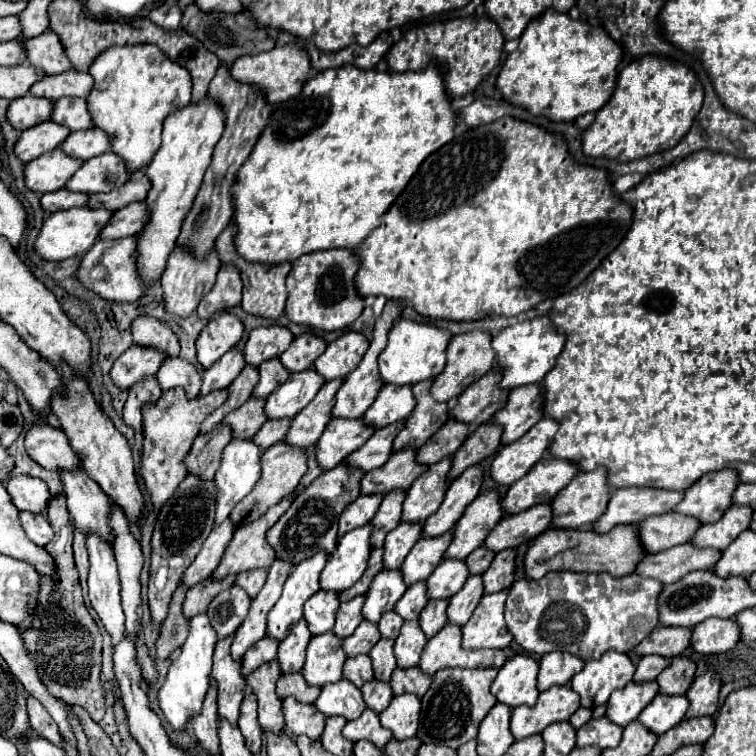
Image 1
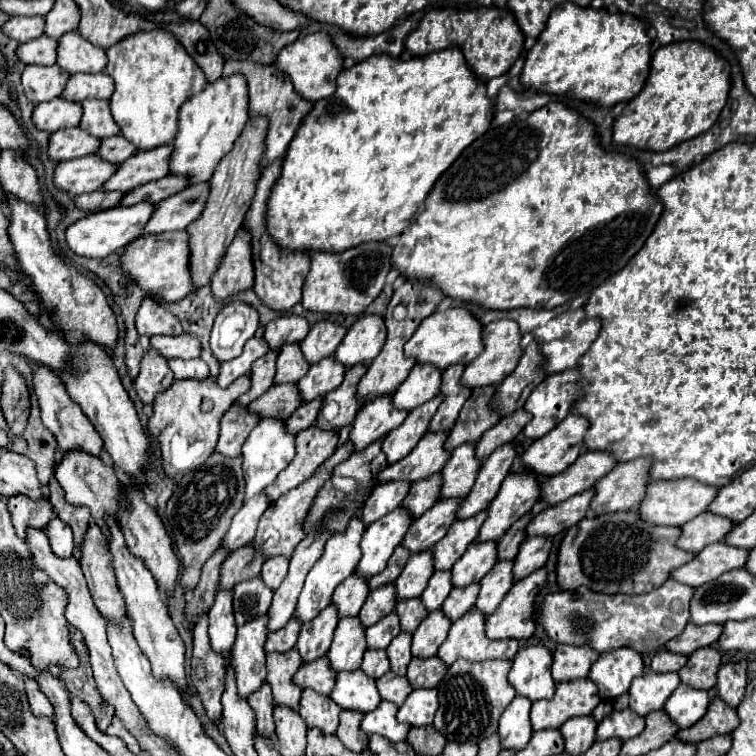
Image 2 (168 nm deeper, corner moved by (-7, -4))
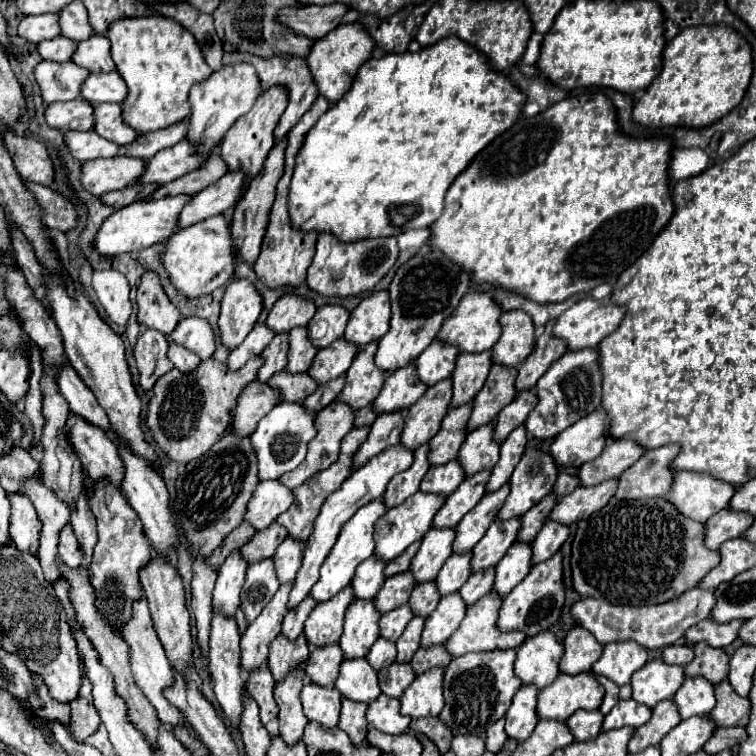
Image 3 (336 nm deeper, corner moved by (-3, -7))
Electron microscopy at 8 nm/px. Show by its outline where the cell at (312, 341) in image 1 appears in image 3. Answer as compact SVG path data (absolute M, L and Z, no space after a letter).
M321 305L309 321L309 337L317 349L327 347L345 331L349 311L343 305Z

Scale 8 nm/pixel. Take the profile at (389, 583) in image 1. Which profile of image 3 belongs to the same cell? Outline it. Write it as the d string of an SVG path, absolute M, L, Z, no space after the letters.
M429 529L425 533L421 541L421 549L417 551L411 563L411 571L417 583L435 579L435 575L439 573L439 567L443 567L447 557L451 557L453 553L453 541L455 541L455 529L447 529L447 531Z

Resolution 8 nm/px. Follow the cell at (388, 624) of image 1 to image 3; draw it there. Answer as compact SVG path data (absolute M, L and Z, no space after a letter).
M427 581L427 583L415 585L409 605L415 615L427 617L437 607L439 599L441 599L441 595L439 595L439 591L435 591L435 581Z

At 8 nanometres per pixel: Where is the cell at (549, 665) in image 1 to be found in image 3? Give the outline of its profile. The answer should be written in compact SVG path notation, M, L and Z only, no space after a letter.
M575 625L563 639L565 653L559 663L559 669L569 675L577 675L583 671L591 671L593 663L599 659L603 645L597 643L597 639L583 627Z

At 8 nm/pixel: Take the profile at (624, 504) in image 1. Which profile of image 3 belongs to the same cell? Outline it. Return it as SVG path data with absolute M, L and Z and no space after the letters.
M677 471L669 493L669 501L687 517L707 521L711 515L729 507L735 493L731 483L699 475L697 471Z

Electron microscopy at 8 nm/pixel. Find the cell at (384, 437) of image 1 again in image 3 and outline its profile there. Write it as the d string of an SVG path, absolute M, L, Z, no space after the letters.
M451 377L429 387L421 399L407 409L401 443L409 449L427 443L439 431L439 423L449 409L447 403L451 403Z

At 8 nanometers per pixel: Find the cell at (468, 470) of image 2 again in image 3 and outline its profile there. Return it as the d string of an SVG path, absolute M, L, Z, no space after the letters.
M487 423L487 427L479 427L479 431L471 431L471 435L467 435L467 441L459 451L459 461L467 475L491 469L497 463L501 443L495 443L493 429L495 423Z

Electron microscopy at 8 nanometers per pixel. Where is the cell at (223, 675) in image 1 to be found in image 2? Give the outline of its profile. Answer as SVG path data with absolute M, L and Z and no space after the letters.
M267 616L249 620L241 628L237 628L229 666L235 672L239 698L249 698L251 692L259 690L259 686L265 682L267 674L263 652L265 638L267 638Z

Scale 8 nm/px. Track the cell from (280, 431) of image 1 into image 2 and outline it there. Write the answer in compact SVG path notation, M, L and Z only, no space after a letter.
M319 398L319 400L309 402L309 404L299 406L299 408L291 414L291 418L285 422L287 432L297 434L297 432L301 432L301 430L305 430L305 428L313 426L313 422L315 422L315 418L317 418L319 408L321 408L321 398Z

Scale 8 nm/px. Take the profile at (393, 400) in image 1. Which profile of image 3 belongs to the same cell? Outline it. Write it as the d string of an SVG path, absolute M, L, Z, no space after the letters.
M431 343L423 351L423 355L419 355L419 359L415 361L419 379L427 385L435 385L437 381L449 377L455 367L457 355L459 351L455 351L455 347L443 347L443 343Z

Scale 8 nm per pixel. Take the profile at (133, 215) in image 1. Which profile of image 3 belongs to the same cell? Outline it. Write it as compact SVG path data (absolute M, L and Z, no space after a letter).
M231 171L223 175L217 183L209 185L201 193L195 193L191 201L183 207L179 217L179 229L195 225L207 217L229 213L243 193L243 175L239 171Z

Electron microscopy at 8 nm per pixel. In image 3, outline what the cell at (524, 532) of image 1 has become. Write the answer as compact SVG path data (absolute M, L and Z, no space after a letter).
M609 479L605 483L591 487L581 485L557 503L557 507L551 511L551 519L563 525L573 525L581 519L587 519L591 513L605 507L609 499L615 495L615 491L617 491L617 479Z

